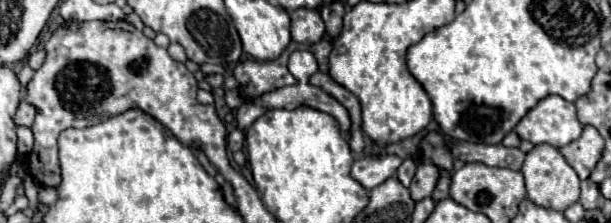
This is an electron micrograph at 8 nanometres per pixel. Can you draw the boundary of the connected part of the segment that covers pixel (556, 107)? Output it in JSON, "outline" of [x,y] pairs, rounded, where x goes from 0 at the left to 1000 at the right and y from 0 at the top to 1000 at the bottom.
{"outline":[[[895,430],[859,511],[843,565],[843,592],[853,628],[866,628],[869,646],[902,646],[918,664],[944,628],[954,565],[944,538],[944,493],[935,457],[918,430]]]}

